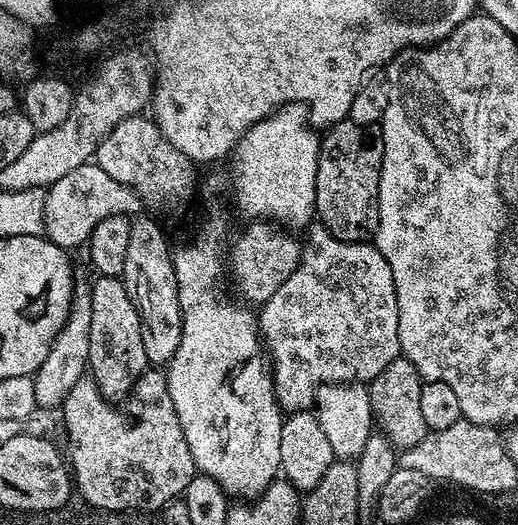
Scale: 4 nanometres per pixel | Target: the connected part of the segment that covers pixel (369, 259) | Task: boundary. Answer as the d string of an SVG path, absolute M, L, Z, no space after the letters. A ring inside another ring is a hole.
M317 229L308 239L308 244L303 244L300 252L300 263L282 285L278 285L278 293L262 304L258 311L258 334L266 348L266 355L272 358L270 365L270 380L273 394L279 404L281 412L295 413L301 409L308 409L314 403L314 391L321 385L367 385L371 383L386 365L393 363L400 355L400 342L398 341L398 301L394 289L394 277L390 273L390 265L386 265L386 257L371 242L366 243L343 243L334 238L330 232Z

